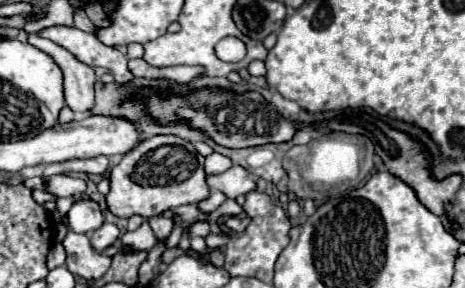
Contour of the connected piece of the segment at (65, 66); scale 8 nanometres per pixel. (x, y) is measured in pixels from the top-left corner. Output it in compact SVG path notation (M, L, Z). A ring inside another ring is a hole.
M29 34L27 42L43 52L47 52L57 66L63 70L65 76L65 102L73 112L83 112L89 114L95 106L95 70L81 60L77 60L69 50L61 48L59 44L39 36L39 34Z

